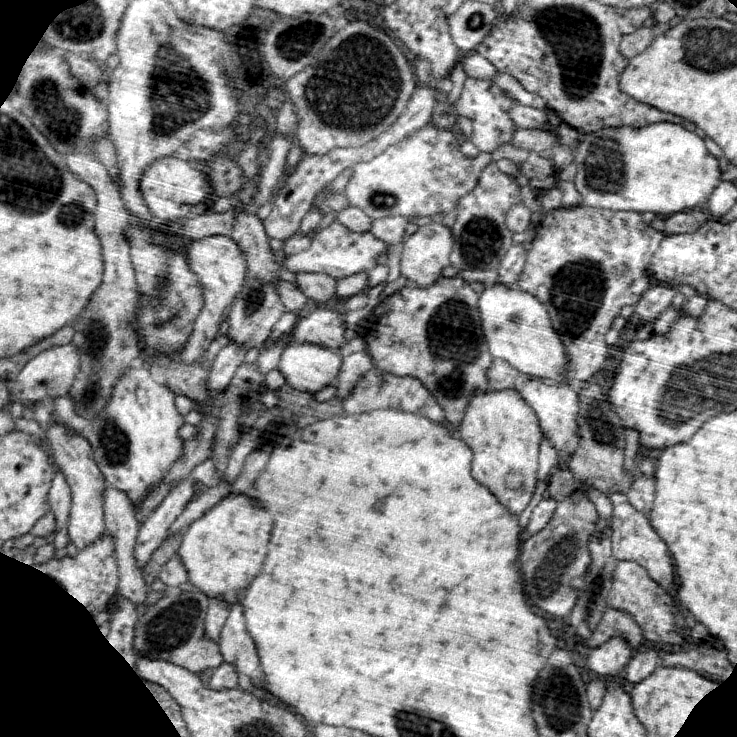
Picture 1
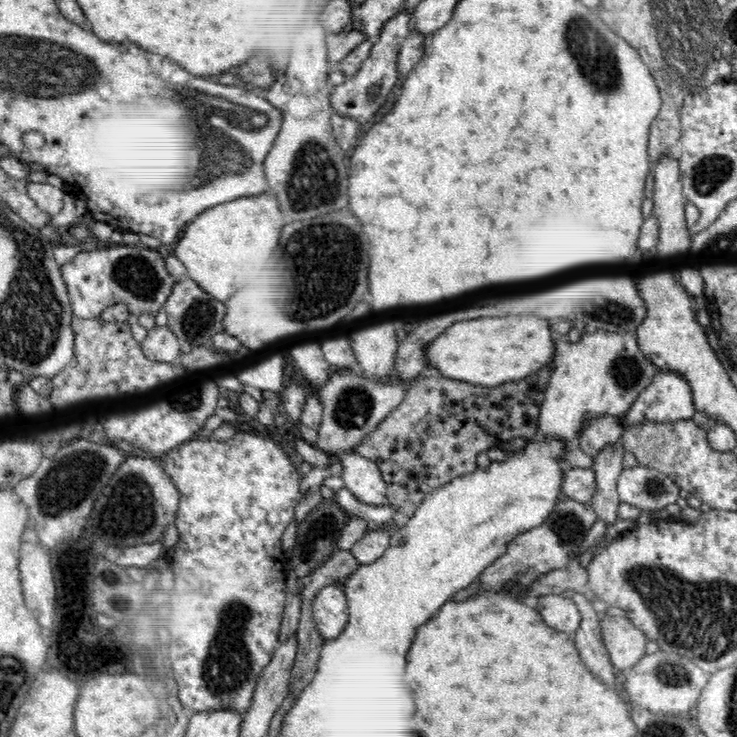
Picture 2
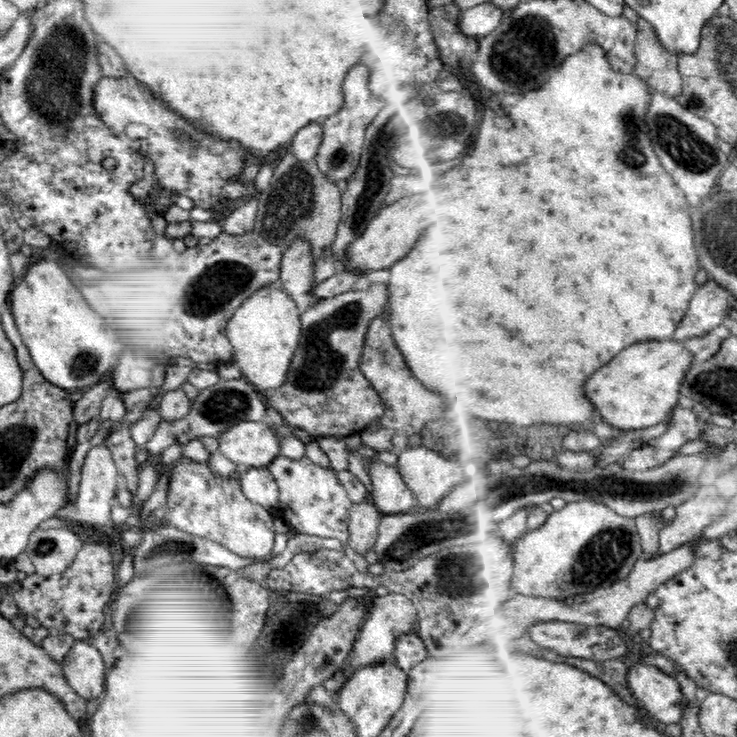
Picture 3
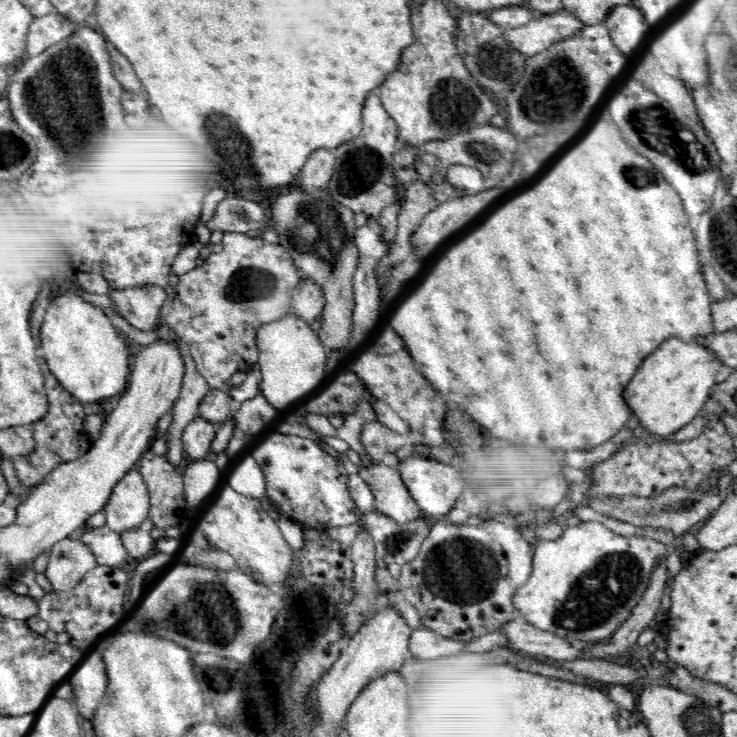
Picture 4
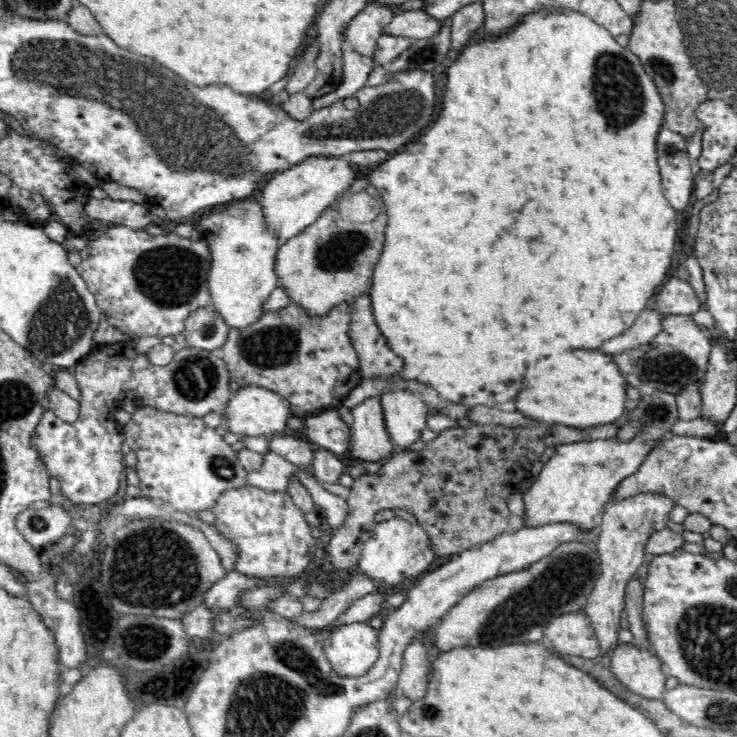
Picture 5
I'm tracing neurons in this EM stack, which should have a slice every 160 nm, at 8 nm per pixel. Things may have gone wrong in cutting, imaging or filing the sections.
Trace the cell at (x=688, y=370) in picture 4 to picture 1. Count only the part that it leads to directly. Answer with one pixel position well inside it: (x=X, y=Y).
(x=222, y=551)

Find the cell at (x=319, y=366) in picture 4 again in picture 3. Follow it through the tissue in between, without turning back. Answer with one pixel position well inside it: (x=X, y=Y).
(x=265, y=331)

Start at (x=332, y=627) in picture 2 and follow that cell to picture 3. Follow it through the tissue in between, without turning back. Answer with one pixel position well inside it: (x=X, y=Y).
(x=373, y=693)

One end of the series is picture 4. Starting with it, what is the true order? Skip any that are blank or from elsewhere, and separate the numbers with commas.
4, 3, 1, 5, 2

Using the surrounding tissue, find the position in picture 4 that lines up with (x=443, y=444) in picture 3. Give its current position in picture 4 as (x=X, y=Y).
(x=431, y=429)

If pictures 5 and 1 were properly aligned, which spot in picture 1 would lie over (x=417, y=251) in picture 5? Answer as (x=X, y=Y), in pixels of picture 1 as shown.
(x=455, y=490)

